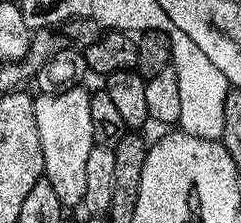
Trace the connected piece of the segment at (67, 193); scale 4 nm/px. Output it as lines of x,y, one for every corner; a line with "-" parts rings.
84,87
67,89
61,93
40,93
34,100
34,119
38,123
38,139
42,139
44,177
54,187
58,199
66,207
79,206
86,195
86,159
90,155
94,139
94,123
90,123
90,93

